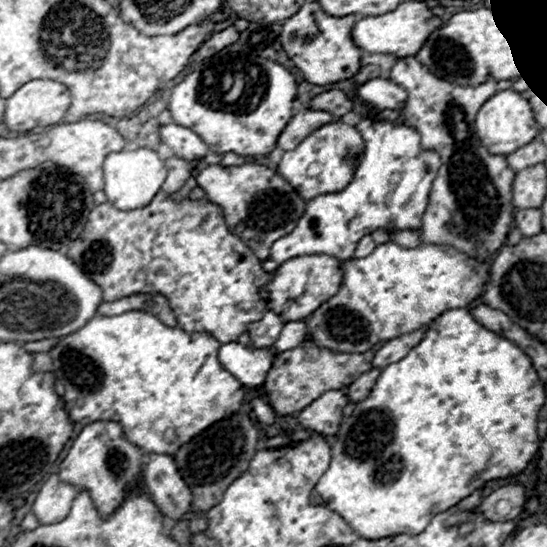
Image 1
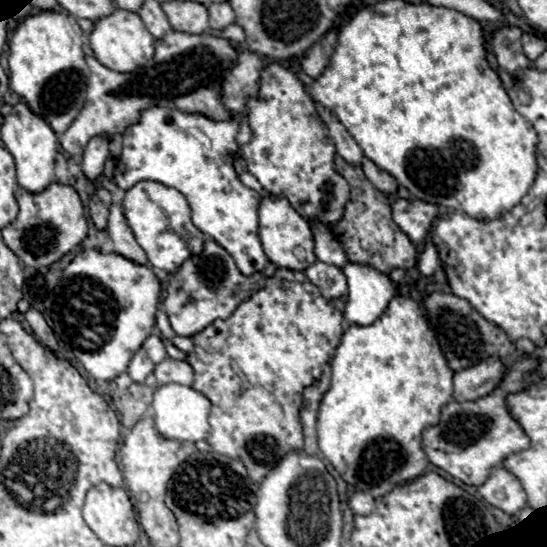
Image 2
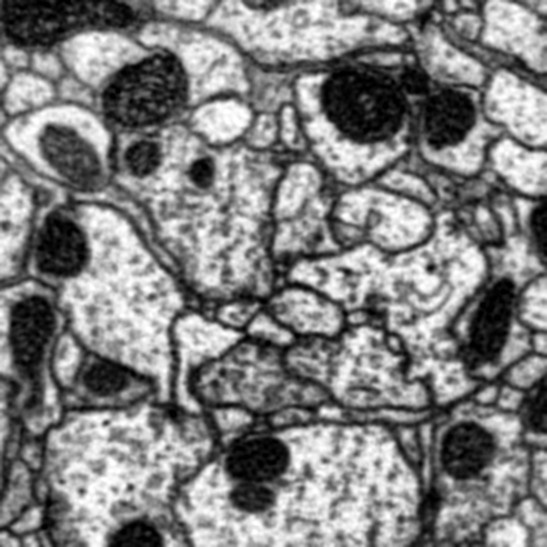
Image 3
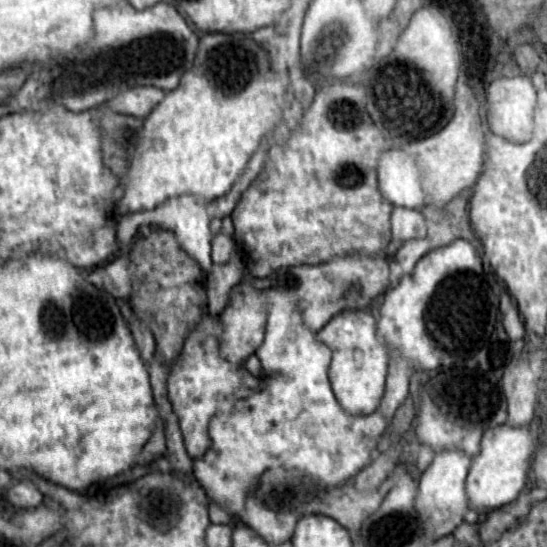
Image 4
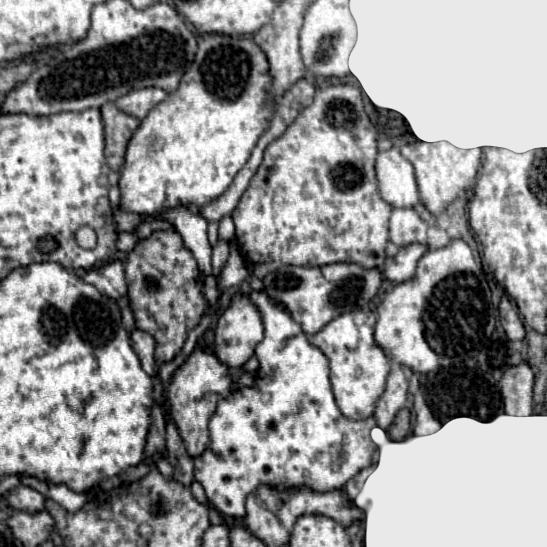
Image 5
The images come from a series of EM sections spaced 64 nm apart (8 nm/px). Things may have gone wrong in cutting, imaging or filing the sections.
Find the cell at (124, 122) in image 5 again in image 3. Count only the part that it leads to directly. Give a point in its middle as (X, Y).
(101, 383)

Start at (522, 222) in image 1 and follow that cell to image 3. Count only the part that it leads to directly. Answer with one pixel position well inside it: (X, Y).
(510, 398)

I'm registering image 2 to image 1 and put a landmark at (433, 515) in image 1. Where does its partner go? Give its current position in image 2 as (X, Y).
(514, 112)

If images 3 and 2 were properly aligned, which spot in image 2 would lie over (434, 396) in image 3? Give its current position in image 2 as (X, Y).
(267, 72)

